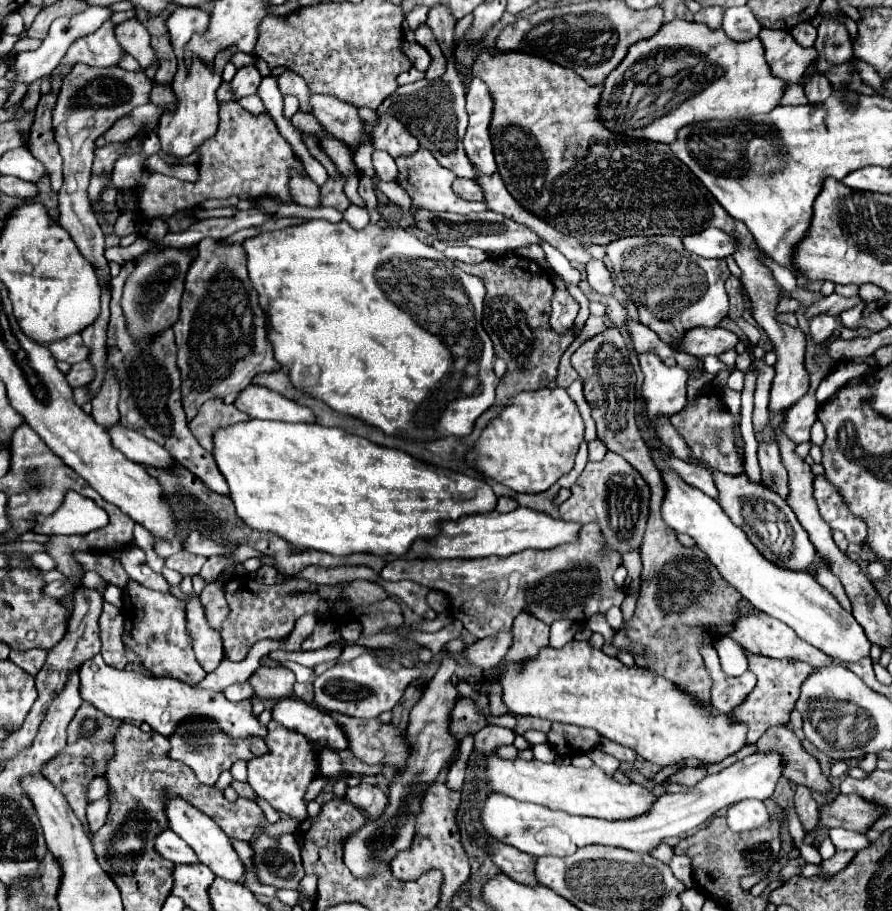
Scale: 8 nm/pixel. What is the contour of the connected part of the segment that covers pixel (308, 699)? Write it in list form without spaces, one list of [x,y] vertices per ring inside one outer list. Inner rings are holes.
[[[295,683],[293,695],[295,695],[299,701],[305,701],[305,703],[317,707],[317,705],[313,703],[313,685],[311,685],[311,683]]]

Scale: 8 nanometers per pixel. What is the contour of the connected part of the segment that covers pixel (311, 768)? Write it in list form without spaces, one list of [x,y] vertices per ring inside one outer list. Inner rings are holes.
[[[269,721],[267,735],[265,735],[263,741],[269,747],[269,753],[259,755],[257,759],[249,761],[247,783],[277,813],[303,821],[307,817],[307,811],[305,811],[305,793],[307,793],[309,783],[319,773],[319,755],[311,747],[311,743],[307,741],[305,735],[301,735],[297,731],[289,731],[289,729],[281,727],[275,721]]]

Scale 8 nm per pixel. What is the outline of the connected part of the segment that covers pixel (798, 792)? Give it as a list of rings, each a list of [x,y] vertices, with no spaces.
[[[797,785],[795,789],[795,809],[799,813],[799,819],[803,823],[803,829],[809,833],[817,827],[817,803],[811,797],[811,789],[805,785]]]

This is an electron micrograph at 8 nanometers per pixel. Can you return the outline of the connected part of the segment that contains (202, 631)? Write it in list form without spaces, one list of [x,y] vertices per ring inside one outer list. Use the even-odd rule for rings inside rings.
[[[195,595],[187,603],[187,623],[189,623],[189,633],[193,639],[193,649],[195,649],[197,661],[209,673],[221,663],[223,645],[221,645],[219,635],[207,625],[203,607],[199,603],[199,597],[195,597]]]

